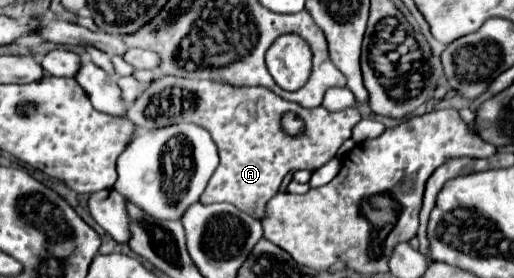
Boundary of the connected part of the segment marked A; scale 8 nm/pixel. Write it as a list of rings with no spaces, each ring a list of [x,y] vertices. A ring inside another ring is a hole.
[[[162,76],[150,84],[150,88],[128,108],[128,118],[134,122],[140,130],[154,130],[178,122],[196,122],[204,126],[210,134],[214,144],[218,146],[220,154],[220,166],[212,174],[204,194],[200,196],[200,202],[212,204],[212,202],[230,202],[242,212],[262,220],[266,202],[278,192],[278,186],[282,184],[282,178],[290,170],[318,170],[322,164],[326,164],[330,158],[336,156],[338,148],[352,136],[352,128],[360,122],[360,112],[356,106],[348,110],[328,112],[324,106],[318,108],[302,108],[294,102],[286,102],[280,96],[276,96],[268,88],[234,88],[224,82],[212,82],[212,80],[188,80],[188,78],[174,78],[174,76]],[[292,112],[302,118],[304,132],[298,136],[288,136],[282,132],[282,114]]]

